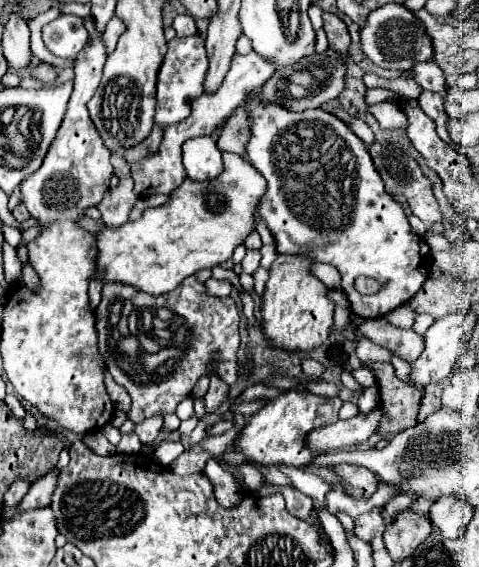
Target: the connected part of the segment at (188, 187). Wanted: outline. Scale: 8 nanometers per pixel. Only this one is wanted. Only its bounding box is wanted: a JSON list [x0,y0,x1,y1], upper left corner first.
[92,152,266,296]

